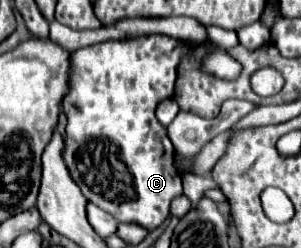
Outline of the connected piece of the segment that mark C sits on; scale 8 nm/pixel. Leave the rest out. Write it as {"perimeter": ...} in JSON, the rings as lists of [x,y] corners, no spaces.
{"perimeter":[[[167,34],[107,40],[71,52],[69,92],[63,98],[69,118],[63,158],[83,196],[109,212],[117,222],[131,222],[153,230],[169,216],[171,200],[183,194],[181,176],[173,166],[173,144],[167,130],[155,118],[155,108],[159,102],[175,96],[177,68],[185,56],[189,56],[189,44]]]}

